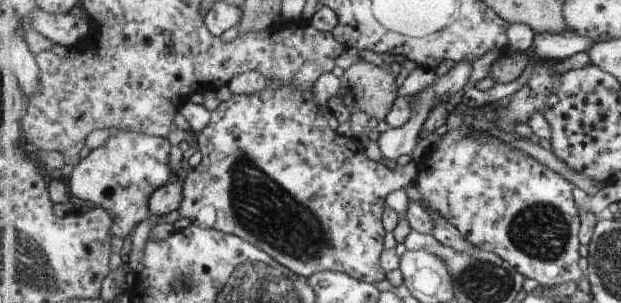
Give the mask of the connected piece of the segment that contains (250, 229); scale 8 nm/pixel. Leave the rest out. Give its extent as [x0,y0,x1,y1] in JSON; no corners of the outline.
[178,81,419,283]

